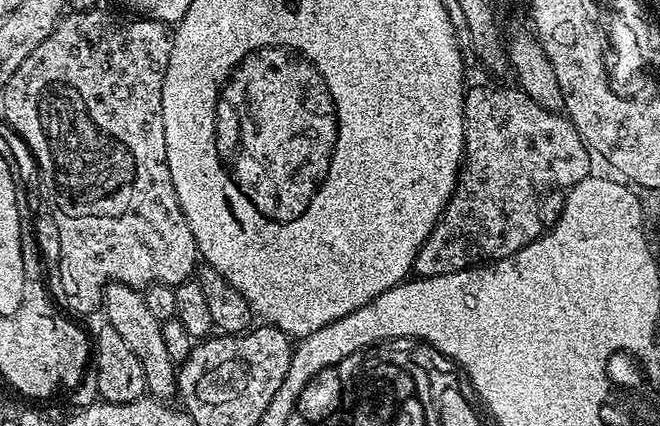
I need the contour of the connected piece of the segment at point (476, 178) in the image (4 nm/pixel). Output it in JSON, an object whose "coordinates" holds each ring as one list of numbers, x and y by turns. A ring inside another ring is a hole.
{"coordinates":[[476,84,464,93,464,158,460,174,451,198,436,219,434,230,418,250,414,265,417,277,438,278,485,262,501,260,522,250,522,246,542,235,538,216,540,196,553,190,573,188,593,171,590,149,567,115,546,110,519,87,511,87]]}

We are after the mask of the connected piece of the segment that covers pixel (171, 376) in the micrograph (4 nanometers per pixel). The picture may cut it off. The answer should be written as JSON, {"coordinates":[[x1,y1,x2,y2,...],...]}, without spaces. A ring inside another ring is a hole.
{"coordinates":[[109,284,102,301,103,311,108,311,106,323,122,336,130,350,141,360,142,372,145,374,147,395,153,398,172,398,177,395,177,365,173,364,170,354,166,354,166,346,162,343,162,321,150,314,144,301,143,291,125,284],[172,396,172,397,168,397]]}

